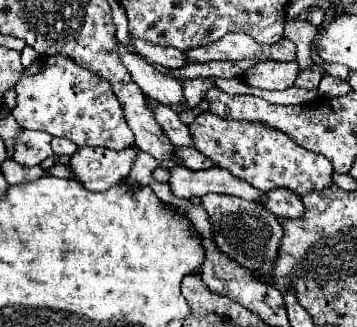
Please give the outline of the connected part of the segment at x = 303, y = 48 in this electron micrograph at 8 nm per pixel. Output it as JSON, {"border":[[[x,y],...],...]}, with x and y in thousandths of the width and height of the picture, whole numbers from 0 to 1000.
{"border":[[[801,58],[796,70],[796,113],[818,119],[835,144],[835,205],[840,217],[863,217],[874,211],[880,187],[868,174],[868,125],[885,113],[885,83],[868,76],[863,64],[840,64],[840,58]]]}

